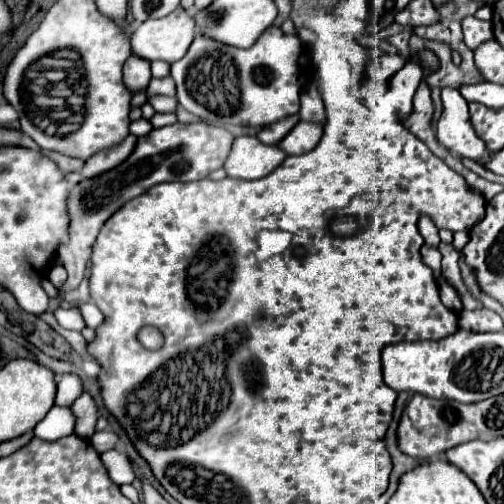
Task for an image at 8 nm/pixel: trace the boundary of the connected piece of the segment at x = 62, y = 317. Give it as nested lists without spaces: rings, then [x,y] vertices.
[[[59,306],[59,308],[55,310],[55,318],[57,318],[57,322],[59,322],[63,328],[67,328],[67,330],[77,330],[77,332],[81,332],[81,330],[85,328],[85,320],[83,320],[79,308],[61,308],[61,306]]]

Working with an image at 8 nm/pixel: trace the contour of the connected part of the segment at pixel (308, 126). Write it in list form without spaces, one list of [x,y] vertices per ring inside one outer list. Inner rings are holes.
[[[301,120],[281,142],[279,142],[279,148],[285,152],[285,154],[305,154],[305,152],[311,152],[319,140],[321,140],[321,134],[323,134],[323,126],[319,122],[305,122]]]

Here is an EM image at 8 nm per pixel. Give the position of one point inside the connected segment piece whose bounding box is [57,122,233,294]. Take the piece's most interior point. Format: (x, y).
(181, 152)

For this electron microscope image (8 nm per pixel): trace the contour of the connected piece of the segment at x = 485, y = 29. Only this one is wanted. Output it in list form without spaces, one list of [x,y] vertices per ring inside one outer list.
[[[475,16],[463,18],[461,22],[463,32],[465,32],[465,42],[469,48],[477,48],[479,42],[493,38],[493,22],[491,20],[479,20]]]

